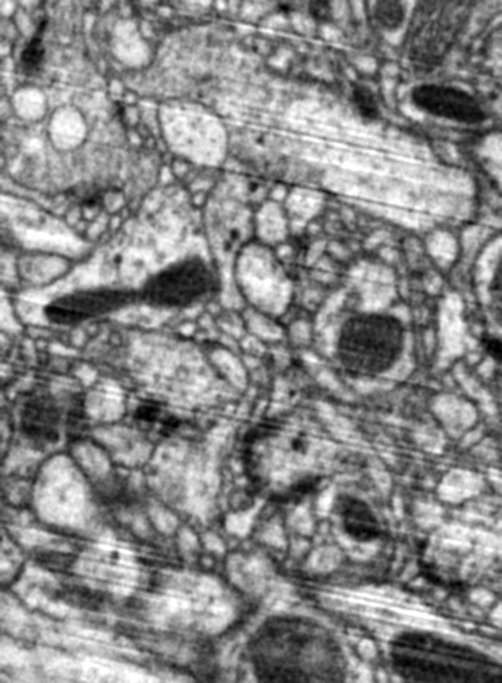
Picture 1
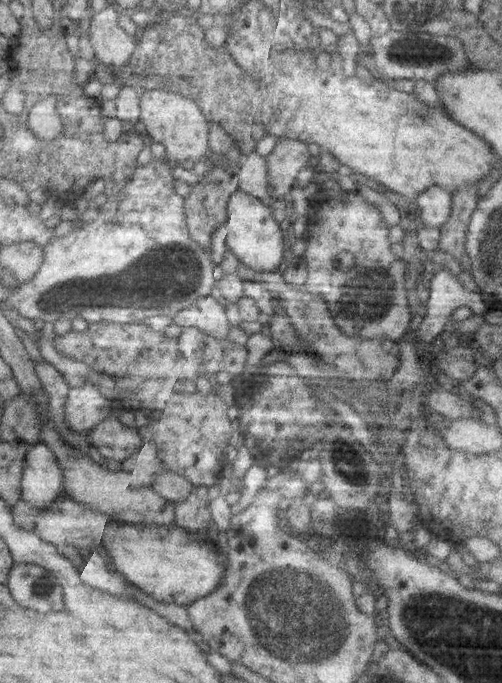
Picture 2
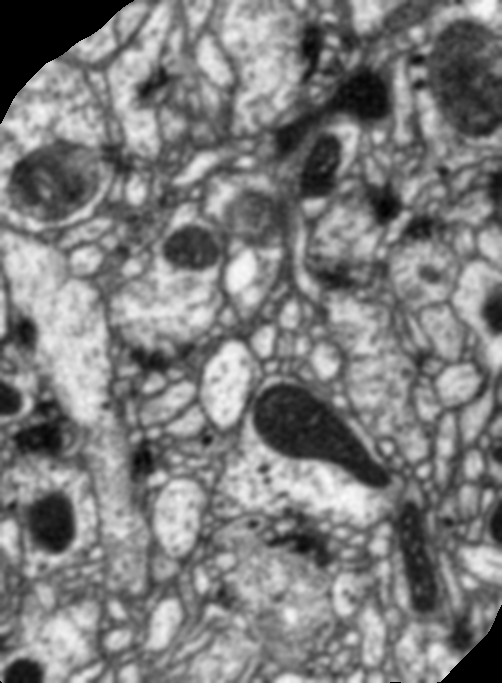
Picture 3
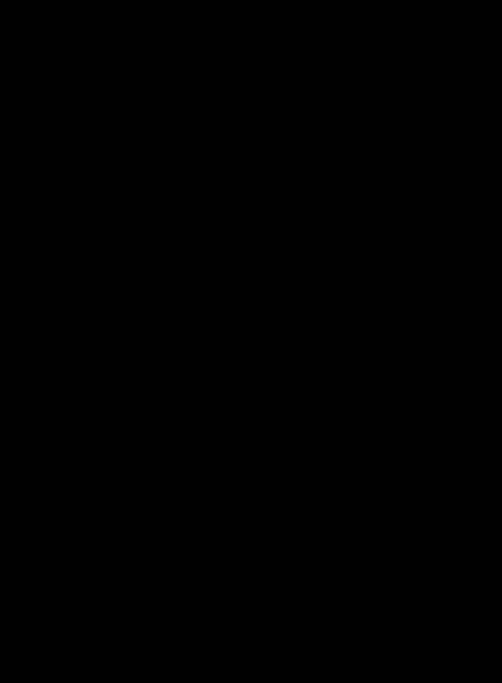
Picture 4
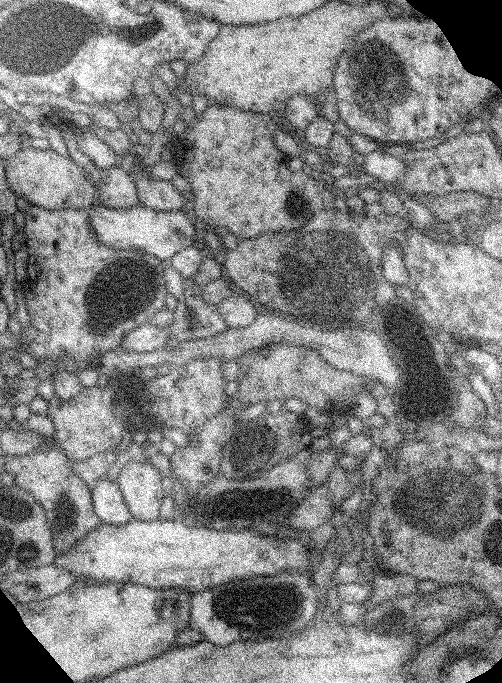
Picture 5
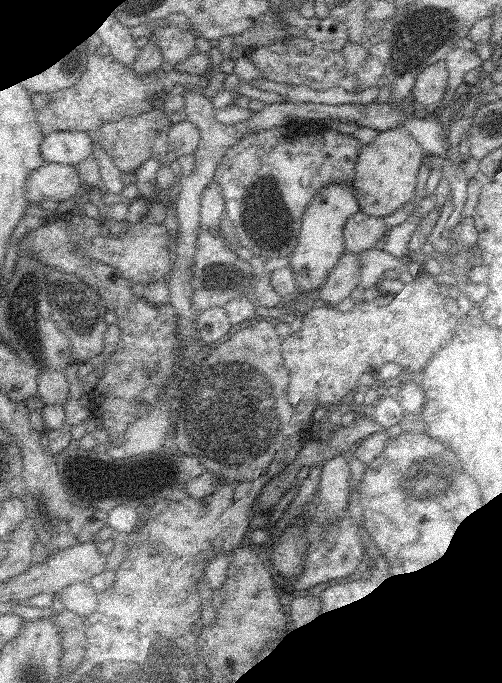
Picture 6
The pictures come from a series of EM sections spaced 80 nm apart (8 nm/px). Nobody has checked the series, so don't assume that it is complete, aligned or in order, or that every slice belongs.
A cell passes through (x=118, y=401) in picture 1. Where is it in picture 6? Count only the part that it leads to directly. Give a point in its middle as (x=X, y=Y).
(x=56, y=183)

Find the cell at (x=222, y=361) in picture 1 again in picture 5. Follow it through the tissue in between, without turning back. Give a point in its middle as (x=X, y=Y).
(x=147, y=337)

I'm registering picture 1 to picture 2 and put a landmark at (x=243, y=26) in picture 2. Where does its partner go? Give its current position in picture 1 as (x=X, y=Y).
(x=265, y=39)

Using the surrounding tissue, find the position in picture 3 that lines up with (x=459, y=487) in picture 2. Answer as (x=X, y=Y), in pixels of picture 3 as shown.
(x=265, y=49)

